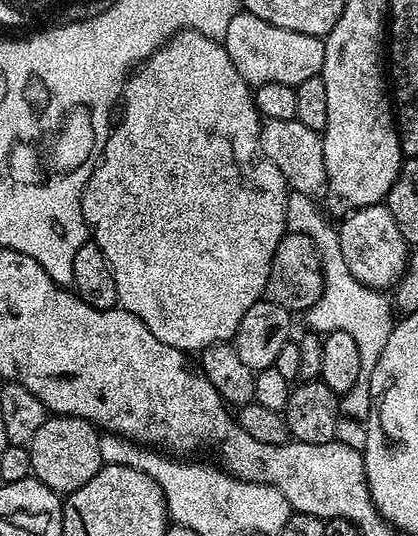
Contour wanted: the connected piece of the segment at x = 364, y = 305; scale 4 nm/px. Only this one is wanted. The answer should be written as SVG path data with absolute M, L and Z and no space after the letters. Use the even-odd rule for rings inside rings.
M290 191L285 206L285 230L288 233L303 233L311 237L321 259L323 273L323 289L315 305L304 312L308 330L318 333L338 331L355 337L355 346L359 349L359 381L349 390L347 402L353 406L352 418L360 421L368 420L371 413L371 373L379 362L379 353L383 353L383 345L387 345L387 337L391 337L395 326L395 307L392 302L384 299L382 292L373 287L364 287L355 277L351 277L351 269L347 269L347 261L343 261L343 249L339 249L339 230L336 226L329 227L321 213L322 208L316 207L314 196L301 195L298 191Z

